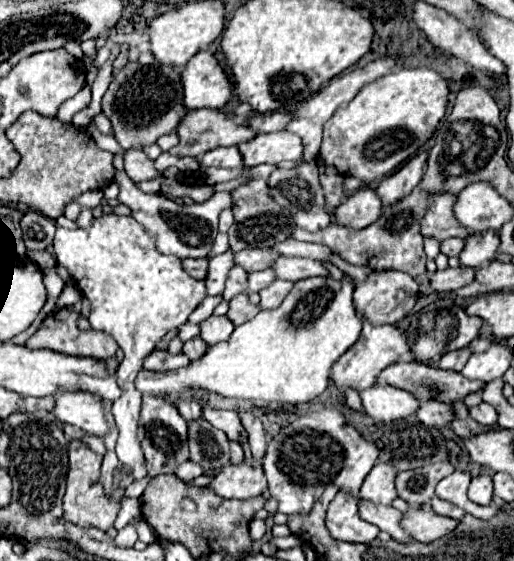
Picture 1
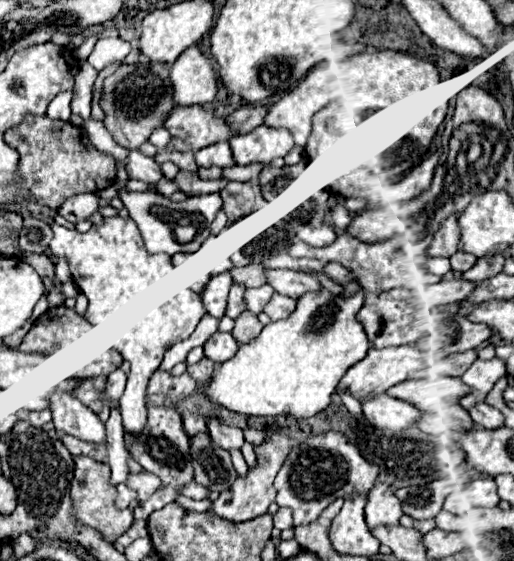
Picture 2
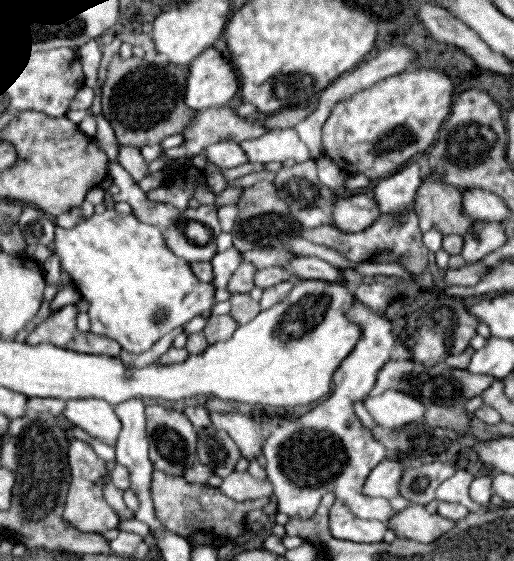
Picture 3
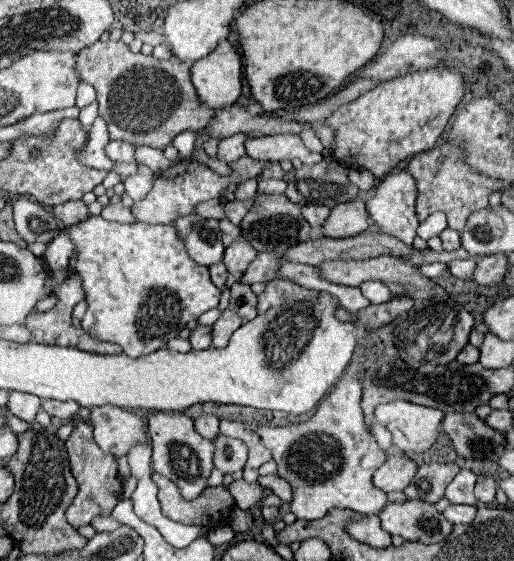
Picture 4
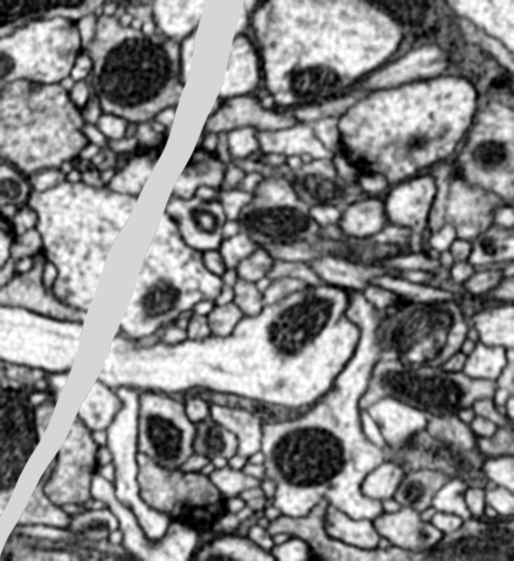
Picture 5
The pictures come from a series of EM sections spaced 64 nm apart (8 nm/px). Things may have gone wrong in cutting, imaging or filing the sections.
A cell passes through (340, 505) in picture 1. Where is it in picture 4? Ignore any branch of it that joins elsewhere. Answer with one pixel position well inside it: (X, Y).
(367, 530)

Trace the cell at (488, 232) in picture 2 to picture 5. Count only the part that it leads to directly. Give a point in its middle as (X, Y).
(504, 217)

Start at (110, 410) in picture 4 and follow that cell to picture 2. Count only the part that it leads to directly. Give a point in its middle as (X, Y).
(72, 417)

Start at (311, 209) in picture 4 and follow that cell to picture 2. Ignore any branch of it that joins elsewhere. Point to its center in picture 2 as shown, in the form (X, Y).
(324, 235)

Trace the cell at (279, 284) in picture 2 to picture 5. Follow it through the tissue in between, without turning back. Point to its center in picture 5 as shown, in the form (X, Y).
(337, 272)

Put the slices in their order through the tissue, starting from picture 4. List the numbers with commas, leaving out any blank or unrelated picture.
4, 5, 3, 1, 2

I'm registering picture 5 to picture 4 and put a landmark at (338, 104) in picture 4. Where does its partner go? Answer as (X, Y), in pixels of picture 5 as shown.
(356, 104)

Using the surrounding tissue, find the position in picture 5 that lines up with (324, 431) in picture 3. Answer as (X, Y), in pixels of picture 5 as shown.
(321, 430)

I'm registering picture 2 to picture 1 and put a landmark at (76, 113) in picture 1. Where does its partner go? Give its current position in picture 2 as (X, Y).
(71, 109)

